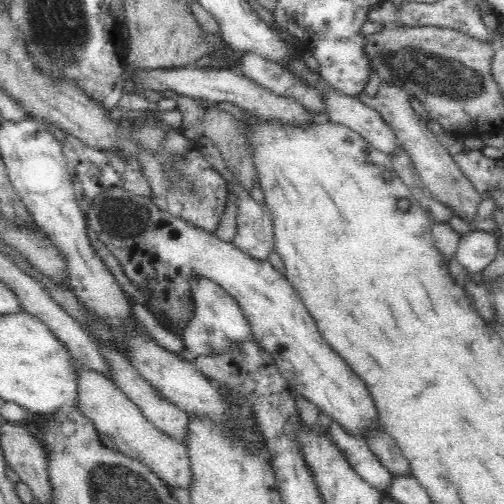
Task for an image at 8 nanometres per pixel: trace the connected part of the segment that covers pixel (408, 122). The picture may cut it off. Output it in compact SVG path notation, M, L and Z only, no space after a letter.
M382 81L379 84L378 92L374 96L364 94L364 91L356 94L366 106L377 110L384 122L394 131L397 142L410 155L415 169L418 171L423 185L438 202L446 205L454 216L463 218L466 221L480 220L476 216L478 206L482 202L480 193L474 189L470 179L463 173L456 157L448 153L438 138L430 131L426 122L419 118L414 112L409 98L412 97L407 90L394 86L389 82Z

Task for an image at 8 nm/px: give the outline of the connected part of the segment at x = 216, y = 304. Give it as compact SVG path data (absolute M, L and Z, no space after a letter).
M193 273L190 278L195 315L180 333L184 343L184 350L180 352L180 357L184 361L189 360L194 363L196 356L222 355L224 350L231 348L231 343L253 339L249 322L244 317L244 311L240 309L238 300L234 300L234 297L224 291L220 285L206 277Z

